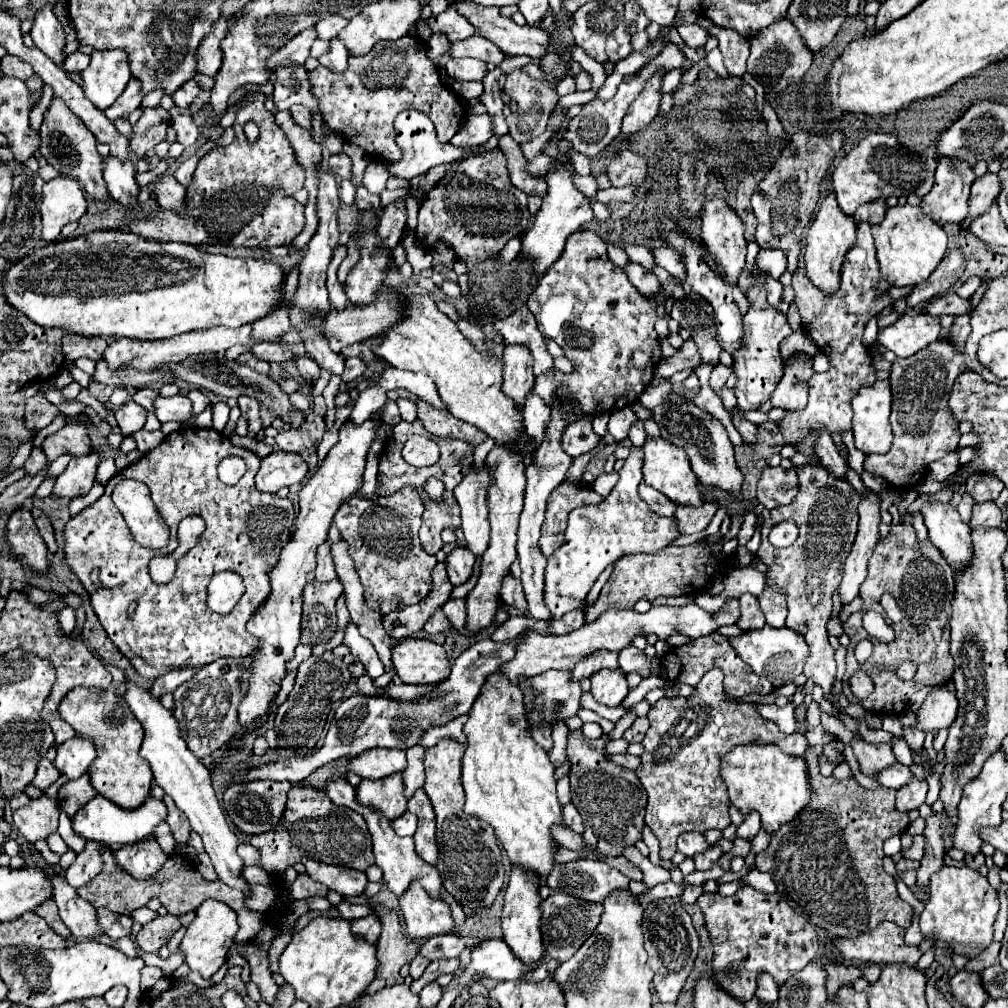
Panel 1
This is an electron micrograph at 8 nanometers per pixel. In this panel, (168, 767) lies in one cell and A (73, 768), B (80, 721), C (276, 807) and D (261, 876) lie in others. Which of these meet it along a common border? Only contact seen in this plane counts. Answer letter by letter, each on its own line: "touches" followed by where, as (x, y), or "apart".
A: apart
B: touches (143, 736)
C: touches (225, 813)
D: touches (244, 877)

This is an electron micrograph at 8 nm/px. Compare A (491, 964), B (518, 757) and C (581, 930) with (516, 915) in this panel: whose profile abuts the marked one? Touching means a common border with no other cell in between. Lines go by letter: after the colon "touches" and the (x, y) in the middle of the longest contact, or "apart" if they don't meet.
A: touches (518, 956)
B: touches (527, 871)
C: touches (540, 927)

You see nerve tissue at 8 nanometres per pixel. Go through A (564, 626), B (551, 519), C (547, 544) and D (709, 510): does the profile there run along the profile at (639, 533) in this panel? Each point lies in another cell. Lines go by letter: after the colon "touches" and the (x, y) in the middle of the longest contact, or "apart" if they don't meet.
A: touches (567, 613)
B: touches (577, 507)
C: touches (558, 546)
D: touches (677, 524)

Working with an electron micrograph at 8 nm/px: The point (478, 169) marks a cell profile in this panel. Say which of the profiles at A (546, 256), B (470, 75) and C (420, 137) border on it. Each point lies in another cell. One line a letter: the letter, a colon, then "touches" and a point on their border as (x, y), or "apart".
A: touches (527, 227)
B: apart
C: touches (468, 158)

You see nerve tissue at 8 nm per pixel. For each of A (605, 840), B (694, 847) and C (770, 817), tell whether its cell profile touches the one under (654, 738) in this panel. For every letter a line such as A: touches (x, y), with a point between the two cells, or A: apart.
A: touches (646, 795)
B: touches (686, 831)
C: touches (749, 743)

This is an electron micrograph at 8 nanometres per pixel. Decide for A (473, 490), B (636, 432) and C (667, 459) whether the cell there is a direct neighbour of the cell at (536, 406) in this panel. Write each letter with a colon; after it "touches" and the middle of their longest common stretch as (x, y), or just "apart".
A: apart
B: apart
C: apart

